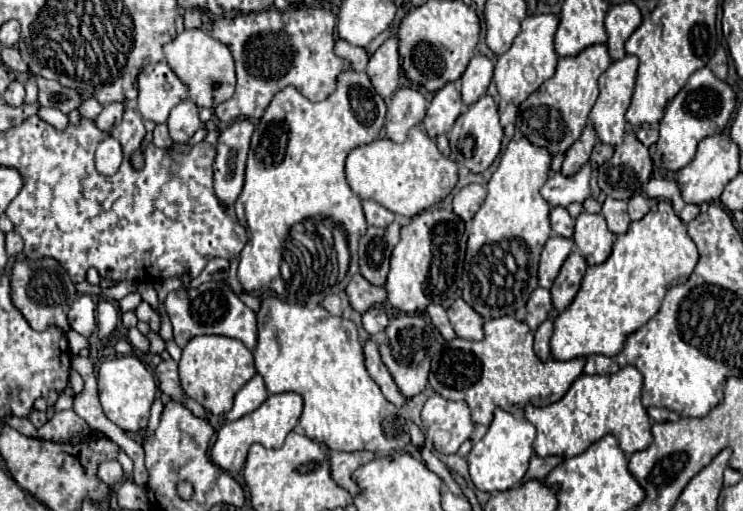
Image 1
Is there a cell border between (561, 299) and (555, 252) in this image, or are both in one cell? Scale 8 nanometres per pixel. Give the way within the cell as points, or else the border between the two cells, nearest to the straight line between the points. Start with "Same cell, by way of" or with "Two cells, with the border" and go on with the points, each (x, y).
Two cells, with the border (550, 290), (556, 277), (558, 277), (564, 261), (566, 261), (568, 255), (575, 248)

